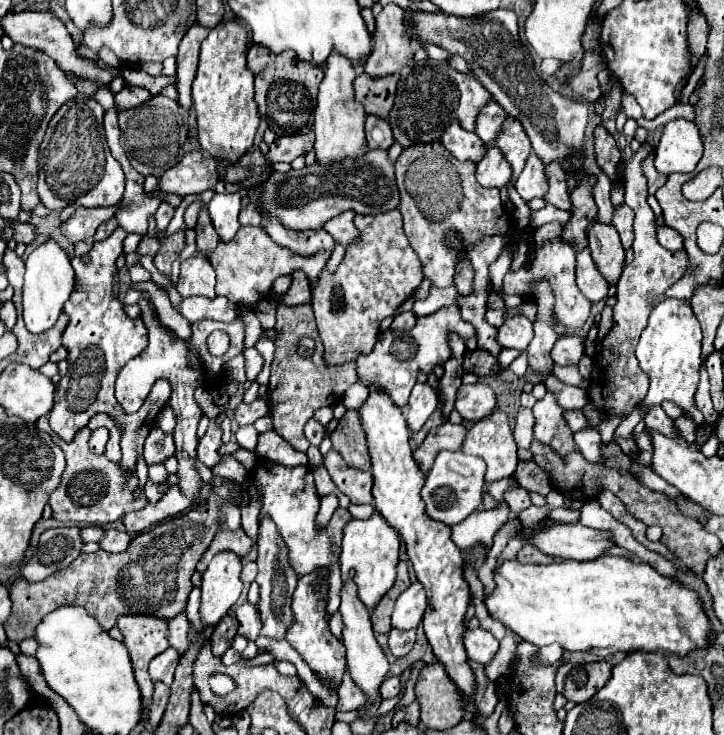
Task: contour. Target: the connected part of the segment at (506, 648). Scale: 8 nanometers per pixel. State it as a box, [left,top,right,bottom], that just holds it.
[485,631,517,681]

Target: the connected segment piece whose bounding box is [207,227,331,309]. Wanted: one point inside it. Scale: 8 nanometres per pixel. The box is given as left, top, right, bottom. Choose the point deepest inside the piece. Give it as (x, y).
(246, 266)

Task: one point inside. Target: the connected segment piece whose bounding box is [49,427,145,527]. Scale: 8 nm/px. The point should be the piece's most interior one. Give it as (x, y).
(95, 491)

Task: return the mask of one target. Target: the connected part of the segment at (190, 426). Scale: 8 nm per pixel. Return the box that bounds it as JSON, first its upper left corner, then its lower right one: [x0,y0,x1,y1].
[115,301,203,503]

